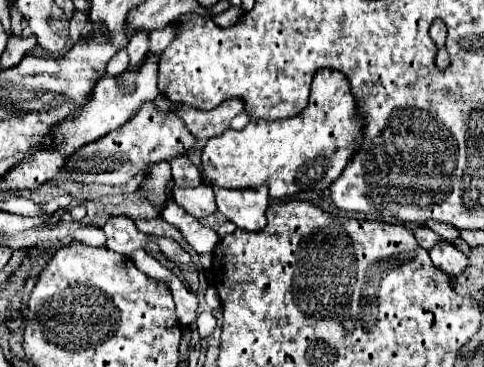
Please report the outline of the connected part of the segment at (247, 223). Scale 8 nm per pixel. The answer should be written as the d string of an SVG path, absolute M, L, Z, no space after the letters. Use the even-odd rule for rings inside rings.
M214 186L218 210L242 230L262 230L266 226L268 190L266 186L254 190L218 190Z

